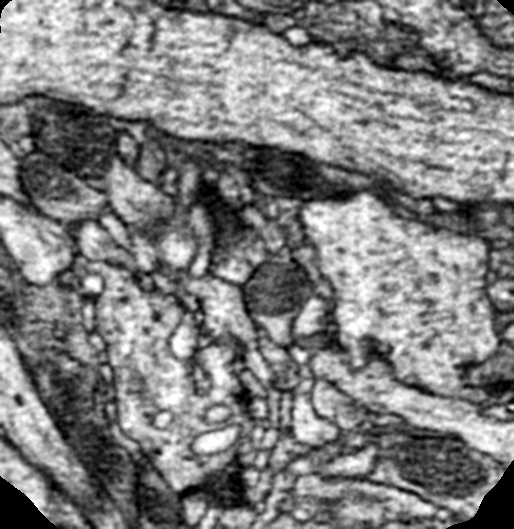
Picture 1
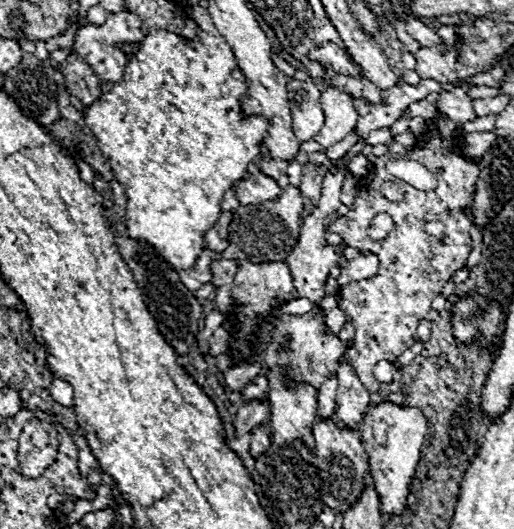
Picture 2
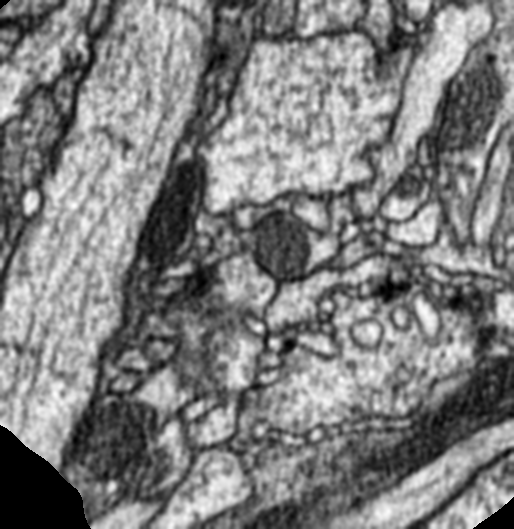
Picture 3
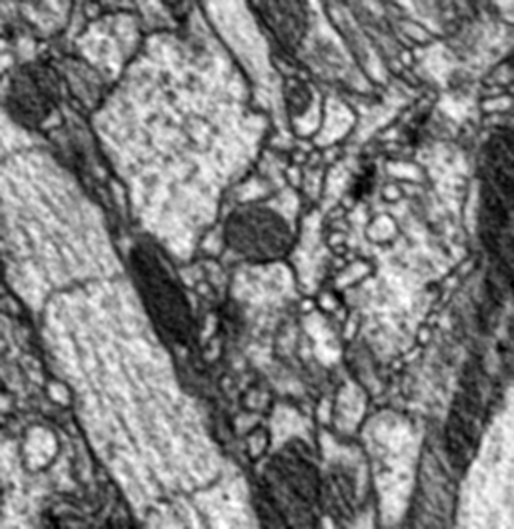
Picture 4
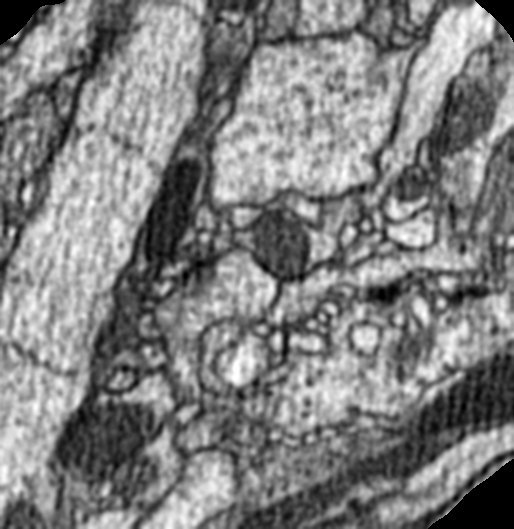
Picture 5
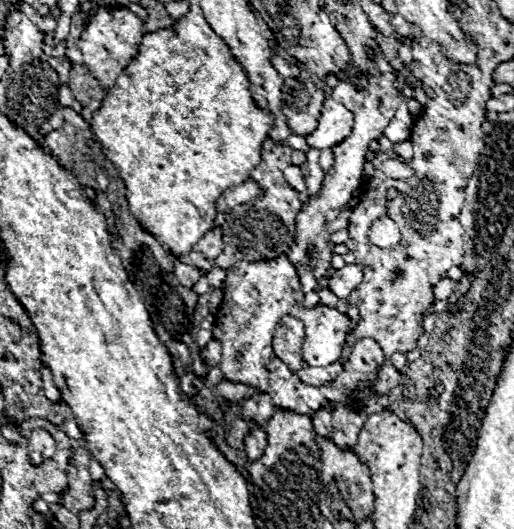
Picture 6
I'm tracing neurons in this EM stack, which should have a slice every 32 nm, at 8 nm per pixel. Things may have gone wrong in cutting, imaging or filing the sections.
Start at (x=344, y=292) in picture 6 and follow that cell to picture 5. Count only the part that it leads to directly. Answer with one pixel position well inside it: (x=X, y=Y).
(x=313, y=342)

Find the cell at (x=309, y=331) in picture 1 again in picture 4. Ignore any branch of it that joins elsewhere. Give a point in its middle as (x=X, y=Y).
(x=253, y=190)

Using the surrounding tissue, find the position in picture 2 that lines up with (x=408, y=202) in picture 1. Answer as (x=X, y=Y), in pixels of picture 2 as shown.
(x=108, y=197)

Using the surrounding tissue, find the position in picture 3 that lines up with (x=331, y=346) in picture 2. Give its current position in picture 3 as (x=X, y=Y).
(x=245, y=374)

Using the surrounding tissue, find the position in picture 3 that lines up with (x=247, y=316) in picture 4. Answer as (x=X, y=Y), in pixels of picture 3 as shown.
(x=212, y=291)

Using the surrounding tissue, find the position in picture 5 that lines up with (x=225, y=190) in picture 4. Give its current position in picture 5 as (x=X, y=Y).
(x=293, y=192)

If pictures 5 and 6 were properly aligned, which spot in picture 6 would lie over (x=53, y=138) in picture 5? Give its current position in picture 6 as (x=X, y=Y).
(x=28, y=337)

